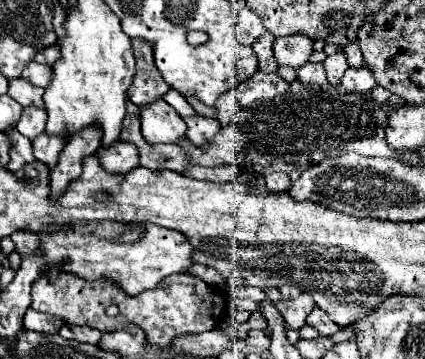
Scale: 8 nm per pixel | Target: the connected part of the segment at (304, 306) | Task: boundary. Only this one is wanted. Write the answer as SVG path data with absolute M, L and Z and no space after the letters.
M302 293L296 299L280 299L280 301L274 301L274 307L282 315L282 319L284 319L284 323L286 323L288 329L300 329L304 325L306 315L310 313L310 309L314 305L316 303L312 301L312 297L308 293Z

